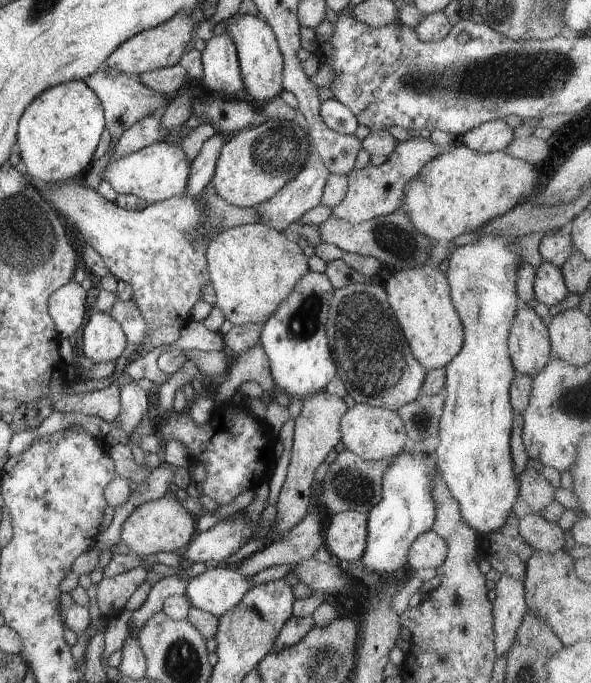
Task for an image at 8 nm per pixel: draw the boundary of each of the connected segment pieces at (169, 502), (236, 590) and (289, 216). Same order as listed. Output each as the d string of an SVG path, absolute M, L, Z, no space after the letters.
M173 493L138 505L121 524L120 538L123 550L140 556L157 552L184 552L198 529L197 517L191 515Z
M217 566L192 577L187 582L184 594L192 607L219 617L228 609L239 605L251 587L249 579L236 569Z
M311 147L302 170L299 170L298 174L272 198L256 206L261 216L261 222L284 233L284 230L288 230L289 224L292 224L296 219L300 219L308 210L321 203L325 182L328 180L330 173L322 157Z

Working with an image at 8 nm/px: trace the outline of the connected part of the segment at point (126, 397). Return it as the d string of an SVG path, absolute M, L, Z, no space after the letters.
M134 379L119 389L119 397L121 411L115 424L127 433L126 438L131 442L130 436L148 411L150 400L148 399L148 393Z

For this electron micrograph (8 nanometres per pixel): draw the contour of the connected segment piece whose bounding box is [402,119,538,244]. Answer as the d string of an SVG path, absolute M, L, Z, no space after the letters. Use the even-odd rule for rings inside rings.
M498 119L469 130L452 149L427 162L407 184L402 210L434 244L477 231L532 196L538 171L533 164L503 151L515 139L513 129L504 119Z

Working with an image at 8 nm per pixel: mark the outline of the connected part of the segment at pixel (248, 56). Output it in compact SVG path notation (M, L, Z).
M233 12L230 18L226 20L226 33L232 37L237 48L238 62L244 83L243 90L248 92L250 98L254 98L258 106L261 106L270 102L269 100L272 98L280 96L284 90L282 82L283 58L274 31L265 20L260 20L257 17Z

